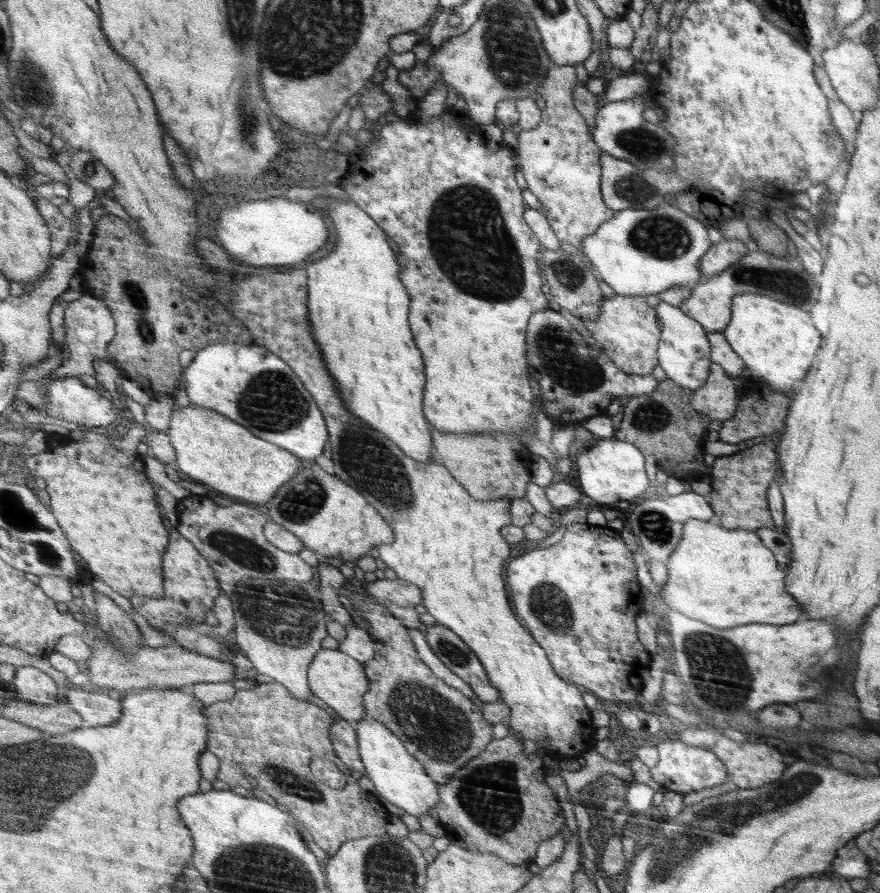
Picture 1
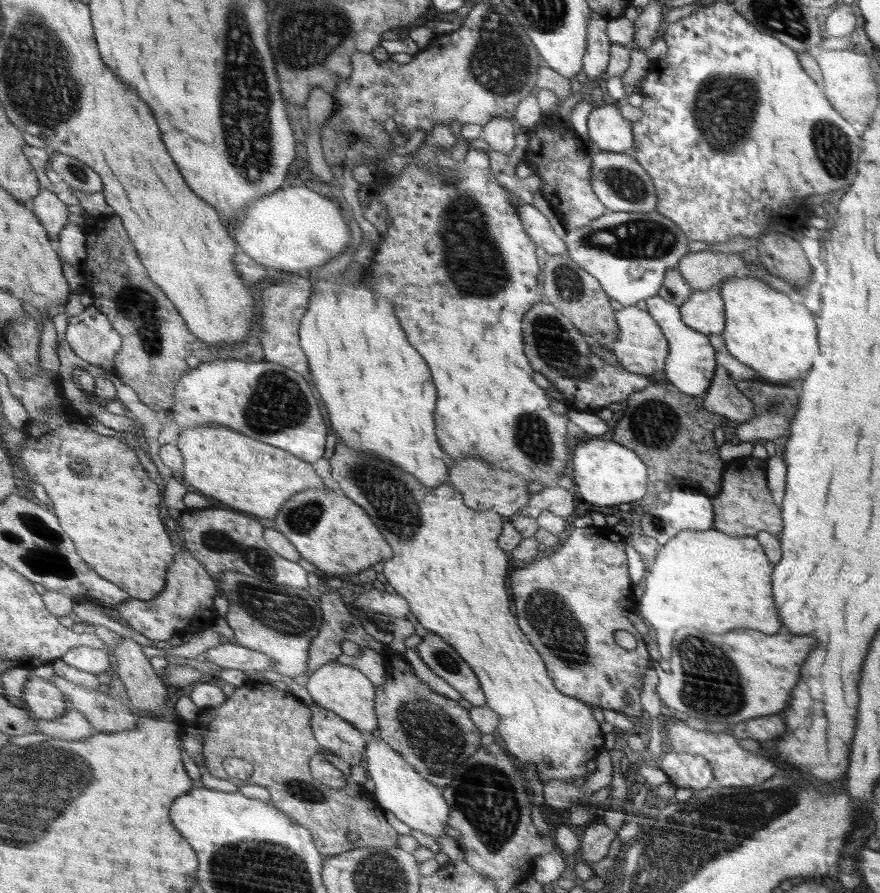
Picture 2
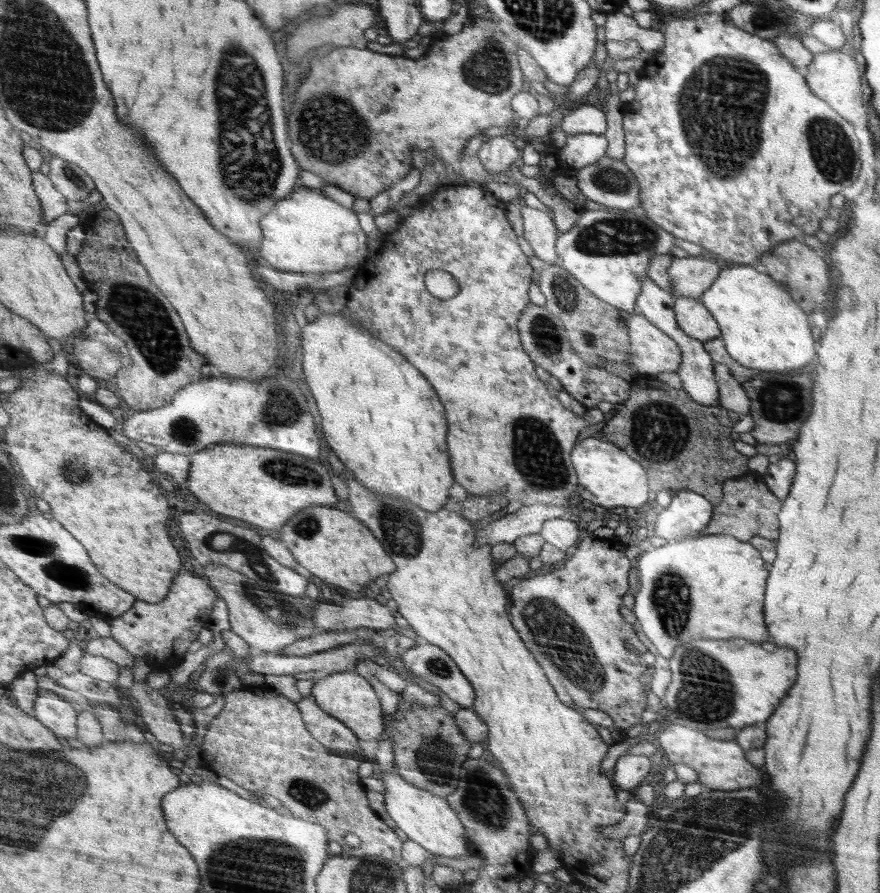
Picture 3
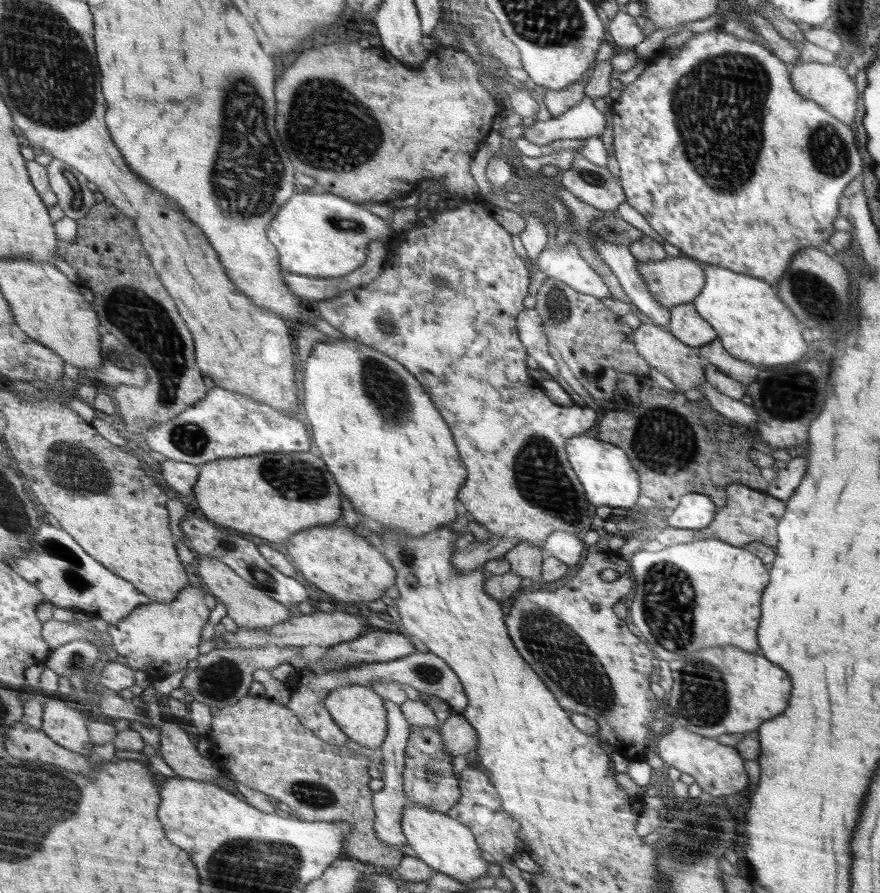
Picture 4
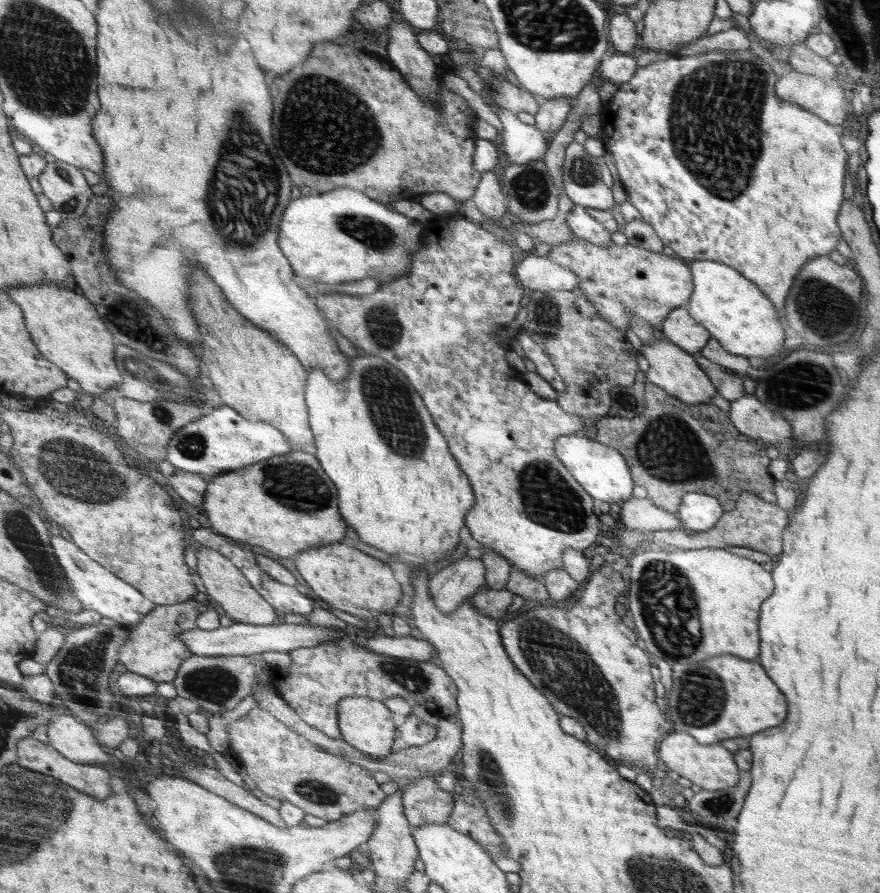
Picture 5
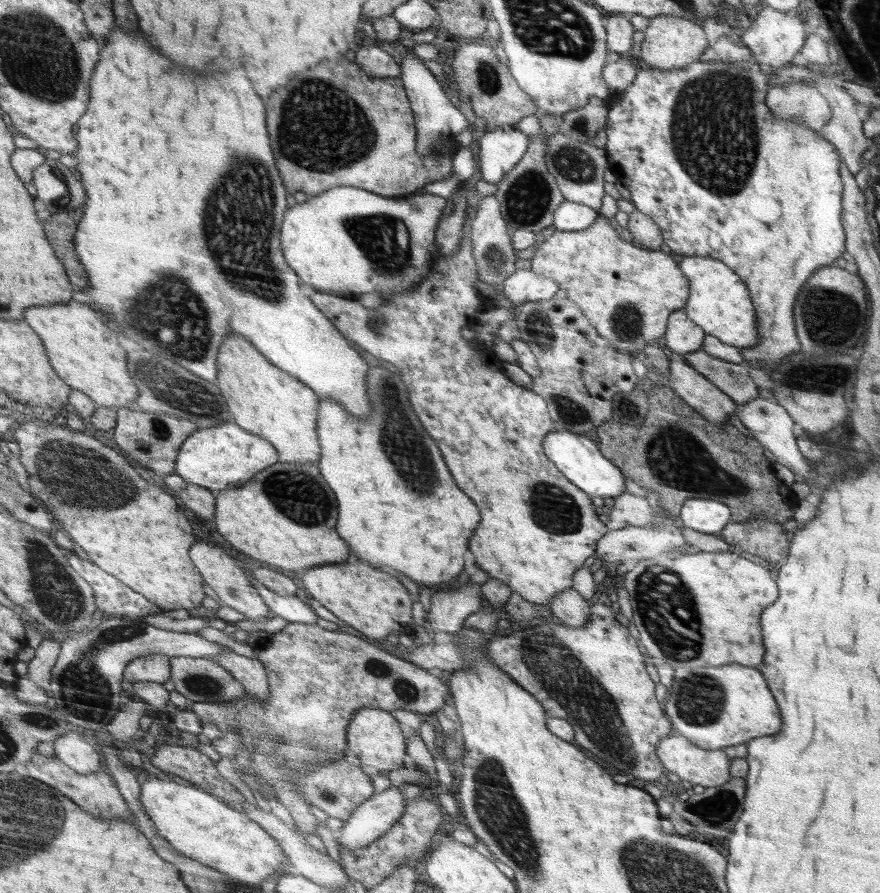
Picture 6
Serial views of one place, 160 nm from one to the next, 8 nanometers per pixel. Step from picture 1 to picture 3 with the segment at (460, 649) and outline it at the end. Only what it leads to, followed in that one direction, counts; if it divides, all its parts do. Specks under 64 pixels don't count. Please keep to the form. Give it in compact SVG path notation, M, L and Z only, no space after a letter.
M428 642L416 644L405 650L401 657L409 672L439 688L450 700L466 708L474 704L475 687L444 649Z

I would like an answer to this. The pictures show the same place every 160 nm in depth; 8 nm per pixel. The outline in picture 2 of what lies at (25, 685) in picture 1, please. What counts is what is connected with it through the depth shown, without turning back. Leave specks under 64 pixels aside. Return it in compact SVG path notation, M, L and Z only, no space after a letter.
M36 676L27 684L24 698L35 717L48 720L62 718L72 707L63 689L54 681Z

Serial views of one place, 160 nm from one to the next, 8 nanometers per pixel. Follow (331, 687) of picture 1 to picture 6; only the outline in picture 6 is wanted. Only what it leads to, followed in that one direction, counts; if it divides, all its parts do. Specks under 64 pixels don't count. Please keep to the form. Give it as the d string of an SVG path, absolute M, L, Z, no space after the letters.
M361 708L355 712L354 718L347 730L347 750L349 755L355 755L363 769L373 773L388 774L391 770L402 768L406 756L406 740L400 732L394 714L380 708Z

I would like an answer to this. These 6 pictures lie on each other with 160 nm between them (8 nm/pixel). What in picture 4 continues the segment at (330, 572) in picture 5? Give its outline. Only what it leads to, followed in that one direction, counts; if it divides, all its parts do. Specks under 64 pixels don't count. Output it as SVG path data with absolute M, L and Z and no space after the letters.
M322 525L299 531L282 542L290 561L304 578L322 592L342 602L372 602L394 586L396 570L364 538L344 526Z

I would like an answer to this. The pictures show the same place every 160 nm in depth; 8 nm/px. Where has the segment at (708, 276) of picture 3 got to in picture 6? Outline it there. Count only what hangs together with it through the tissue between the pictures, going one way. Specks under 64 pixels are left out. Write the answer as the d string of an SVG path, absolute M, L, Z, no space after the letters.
M601 215L584 230L554 231L536 248L530 262L538 276L557 282L600 335L632 358L638 350L644 351L646 344L666 335L670 316L684 308L690 298L689 280L669 254L624 241Z

